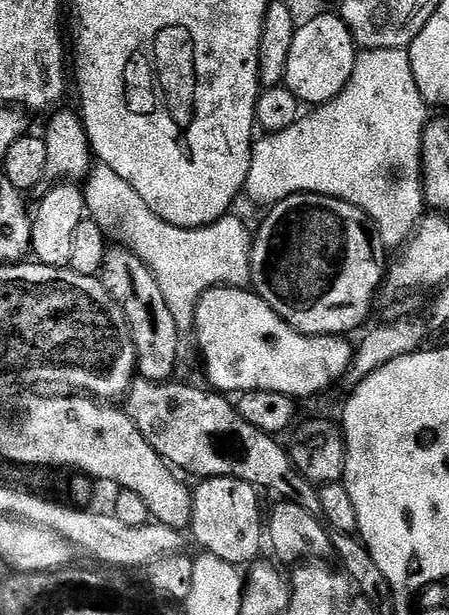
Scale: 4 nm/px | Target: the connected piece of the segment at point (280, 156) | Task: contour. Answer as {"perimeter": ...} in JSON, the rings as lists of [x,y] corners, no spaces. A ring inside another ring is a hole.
{"perimeter":[[[368,49],[359,52],[355,56],[352,79],[348,79],[346,89],[340,91],[340,95],[336,95],[336,99],[322,101],[319,106],[319,109],[312,110],[307,117],[305,114],[292,127],[288,127],[288,131],[268,133],[255,140],[252,163],[244,190],[245,196],[247,198],[250,196],[256,204],[263,205],[263,207],[280,203],[297,193],[315,193],[325,197],[335,197],[344,203],[352,203],[356,207],[360,207],[360,211],[367,213],[371,221],[374,222],[378,233],[382,236],[382,244],[394,251],[401,250],[402,246],[410,240],[410,234],[417,229],[419,221],[424,216],[424,206],[426,205],[426,195],[422,183],[422,136],[428,124],[428,116],[426,117],[428,106],[426,100],[420,95],[420,87],[416,87],[416,75],[412,71],[409,52],[406,49]]]}

